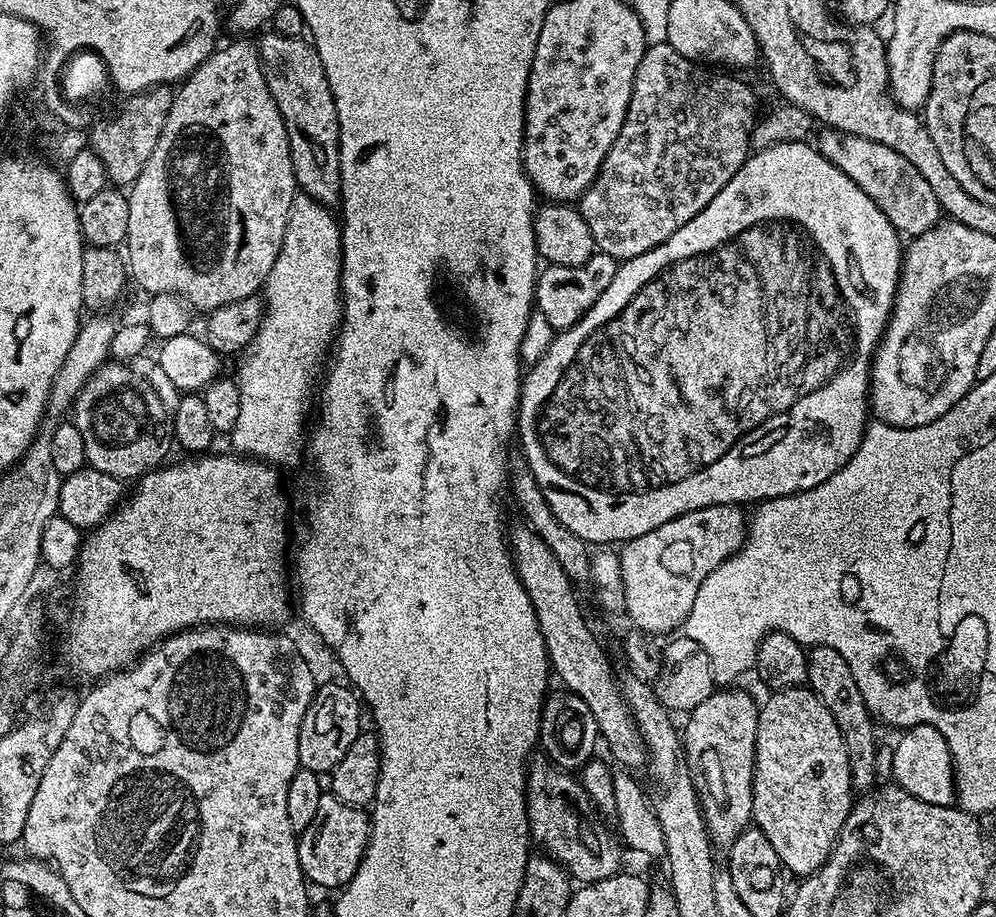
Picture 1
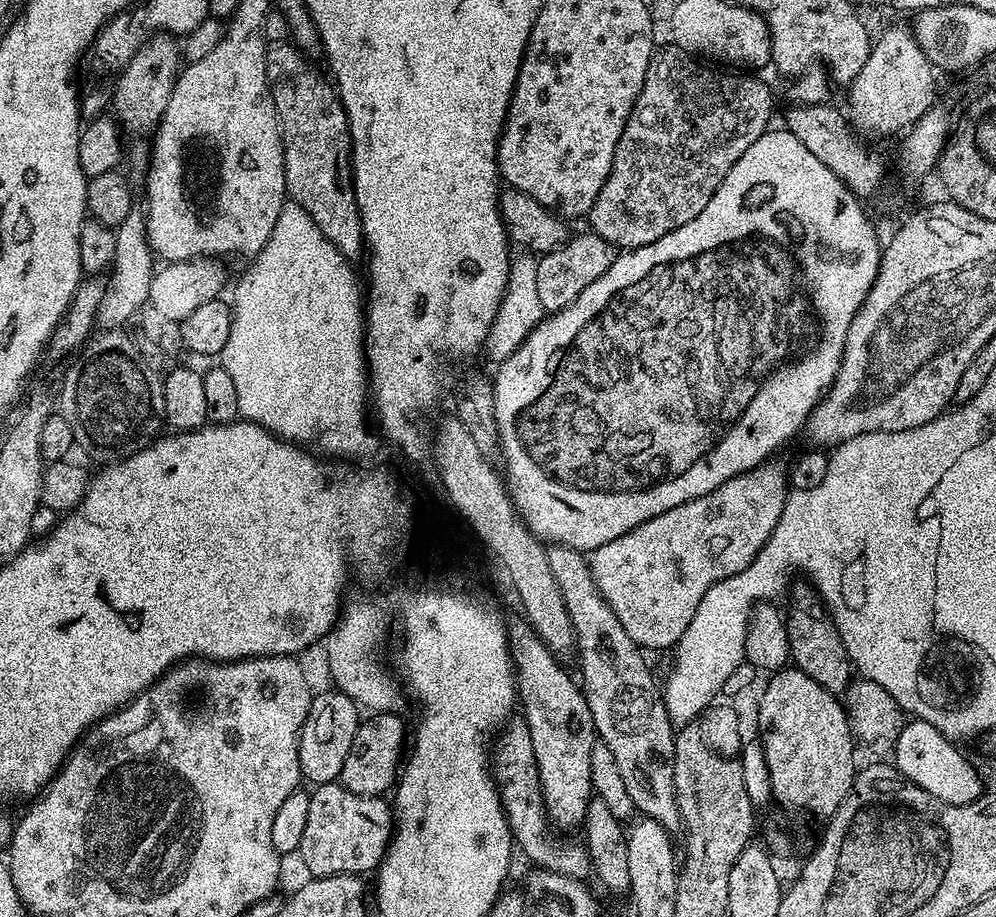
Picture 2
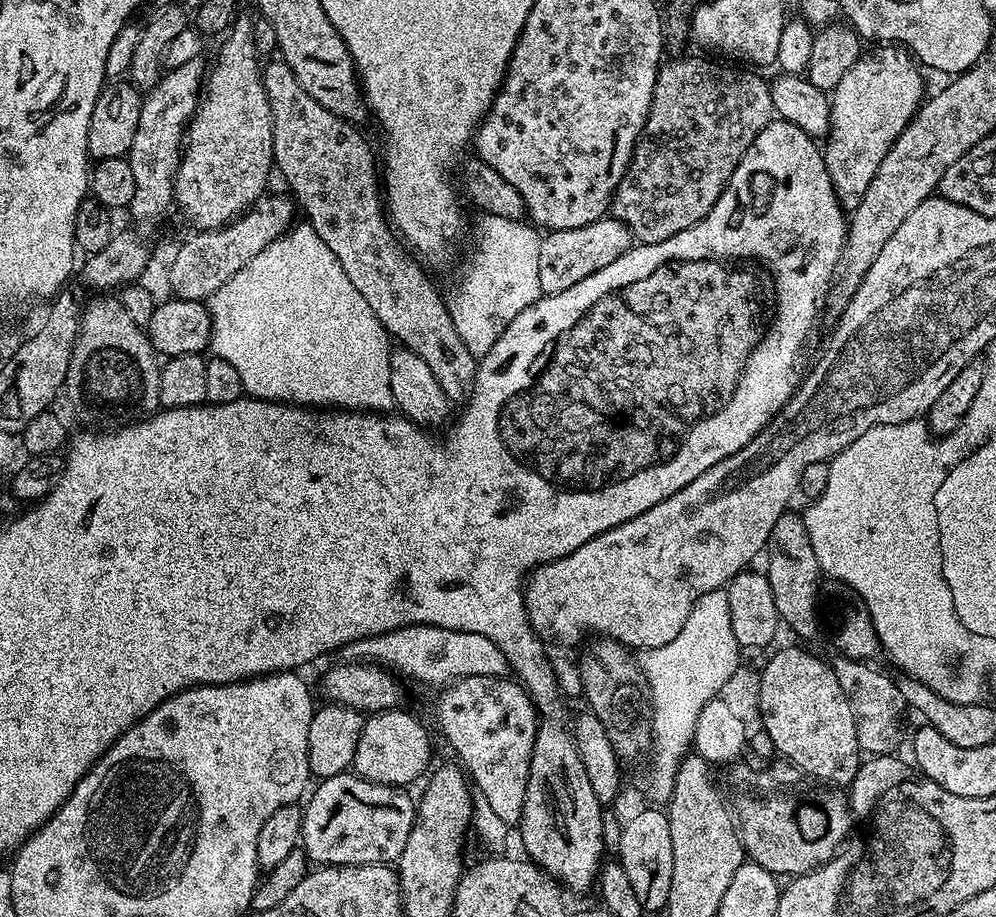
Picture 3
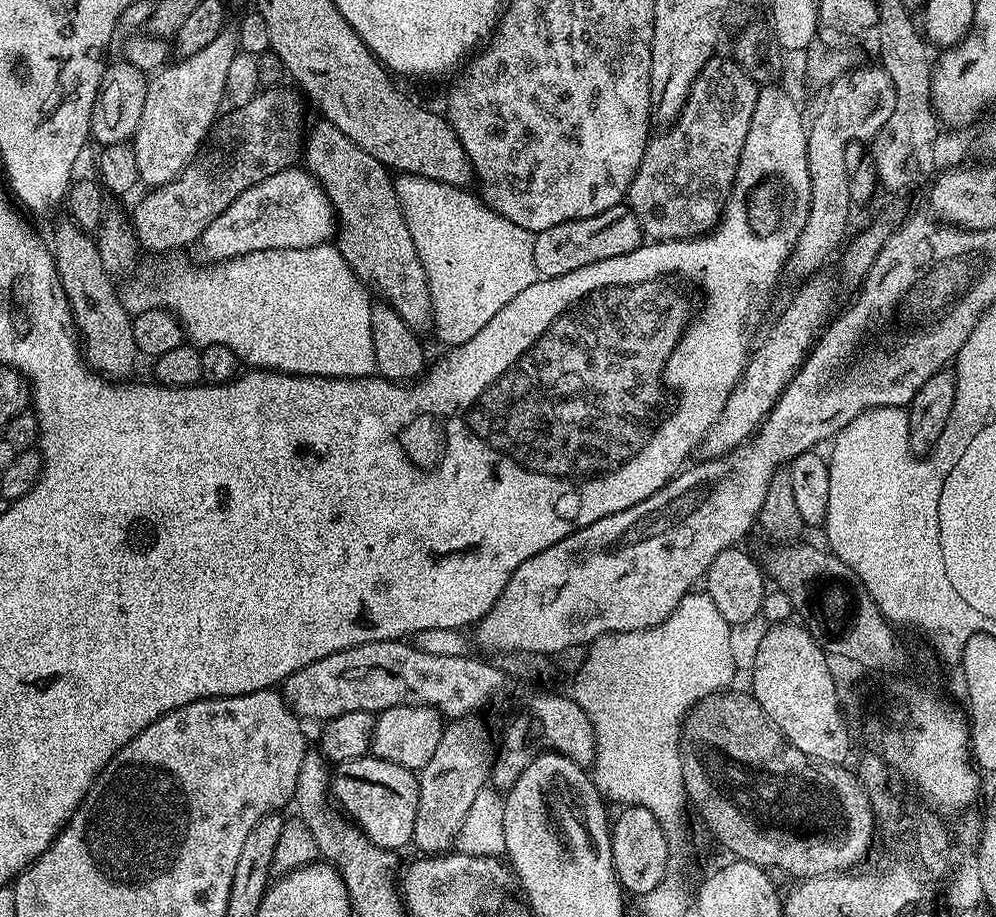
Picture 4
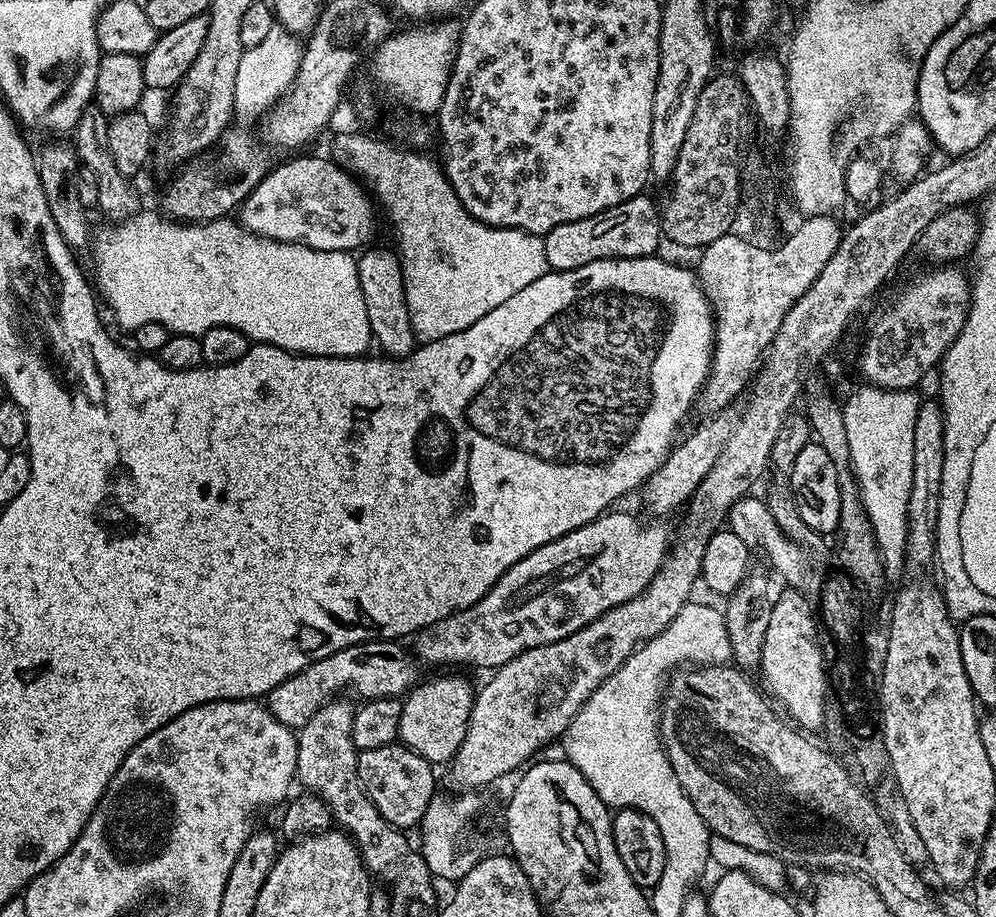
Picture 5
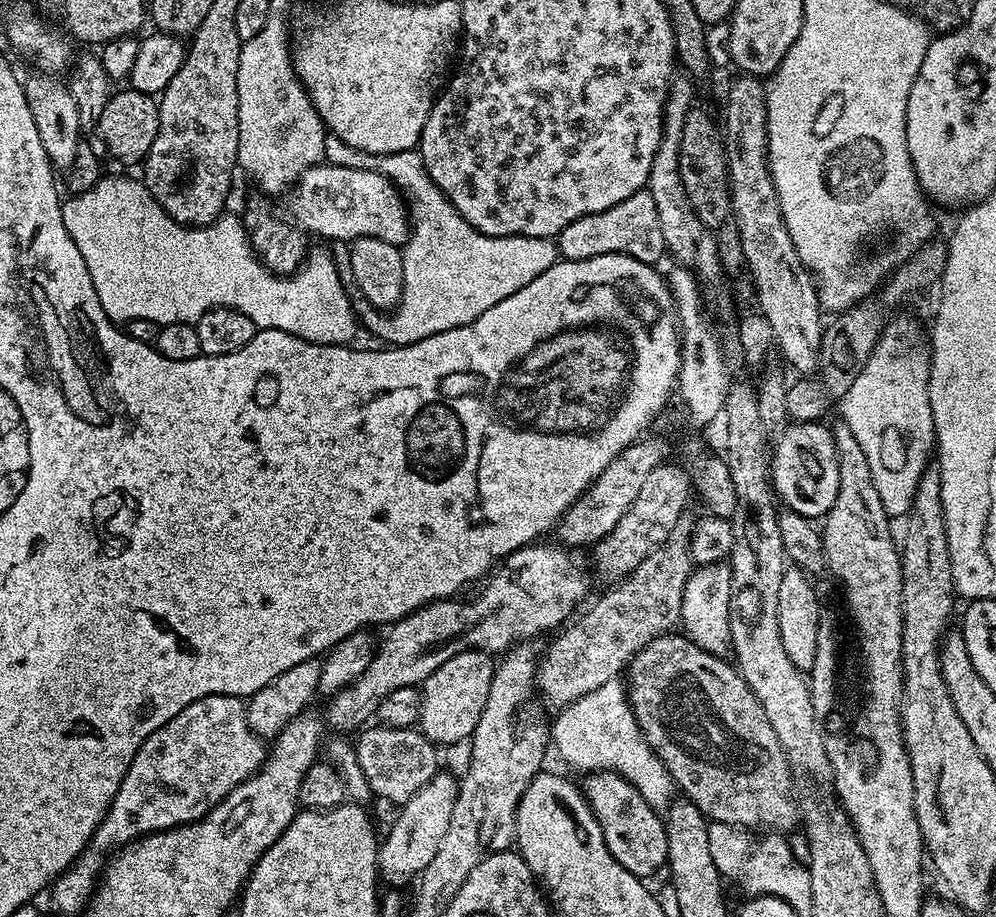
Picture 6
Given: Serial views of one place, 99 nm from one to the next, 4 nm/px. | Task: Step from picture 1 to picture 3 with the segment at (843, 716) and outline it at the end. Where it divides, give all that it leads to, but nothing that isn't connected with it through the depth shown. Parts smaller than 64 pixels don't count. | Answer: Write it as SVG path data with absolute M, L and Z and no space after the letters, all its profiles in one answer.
M786 511L778 518L778 522L774 522L772 536L768 539L767 556L768 568L766 567L766 575L770 582L770 590L774 594L774 606L778 606L781 621L786 625L786 628L789 628L800 639L797 641L808 642L804 640L814 639L820 632L820 620L816 617L816 599L820 596L822 573L818 558L814 554L814 546L810 546L810 534L804 525L804 517L799 511Z

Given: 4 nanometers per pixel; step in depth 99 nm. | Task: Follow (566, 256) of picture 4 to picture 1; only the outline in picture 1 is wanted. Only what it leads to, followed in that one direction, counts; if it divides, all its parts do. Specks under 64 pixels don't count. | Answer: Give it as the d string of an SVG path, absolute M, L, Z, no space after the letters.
M596 251L582 266L558 266L548 264L536 279L535 307L544 315L546 322L554 330L563 330L574 326L598 302L602 290L610 286L610 278L614 278L618 261L613 256L602 251Z

